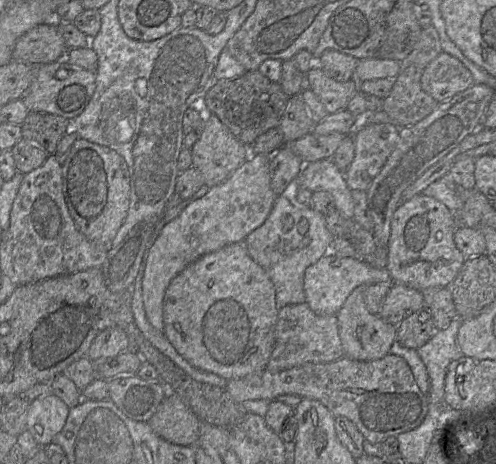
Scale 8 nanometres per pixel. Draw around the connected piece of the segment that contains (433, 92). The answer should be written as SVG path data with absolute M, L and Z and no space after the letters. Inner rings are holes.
M445 52L426 66L420 82L422 89L438 103L450 100L474 84L470 71Z

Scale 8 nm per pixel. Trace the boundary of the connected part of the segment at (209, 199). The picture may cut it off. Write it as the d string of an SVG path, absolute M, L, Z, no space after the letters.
M252 154L228 179L212 186L201 198L193 201L175 219L166 223L157 234L148 250L142 279L142 298L144 309L150 324L163 331L163 303L165 292L171 281L189 264L200 257L217 251L232 243L244 242L245 238L261 226L269 216L277 195L271 188L269 173L270 156Z

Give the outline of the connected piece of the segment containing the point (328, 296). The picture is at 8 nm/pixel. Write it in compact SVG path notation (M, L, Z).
M330 251L305 270L306 303L319 315L336 315L356 287L376 283L393 283L385 268L373 267L357 257L337 257Z

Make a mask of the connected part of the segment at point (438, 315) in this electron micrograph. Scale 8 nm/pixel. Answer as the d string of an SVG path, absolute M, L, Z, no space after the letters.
M429 287L421 290L424 306L431 311L434 332L446 328L458 318L450 287Z

